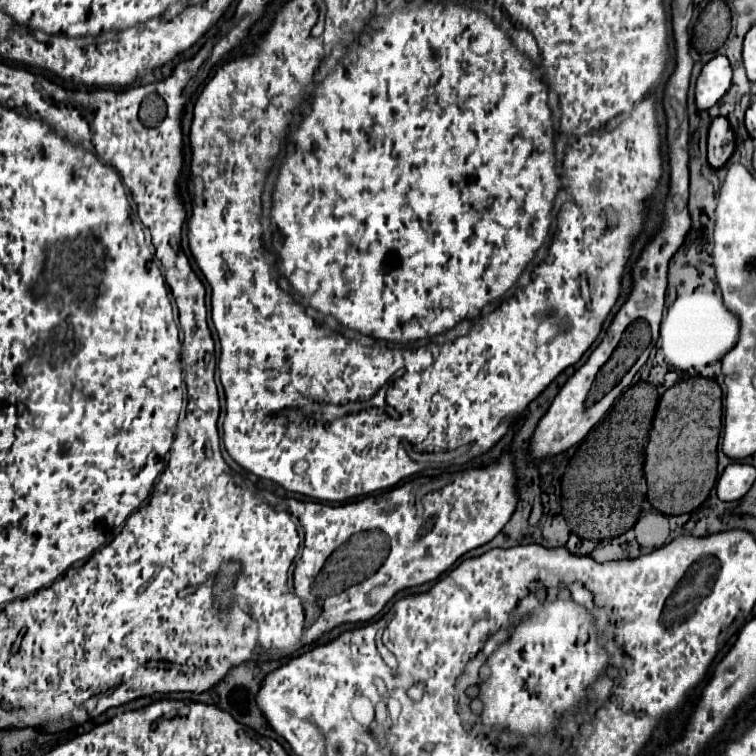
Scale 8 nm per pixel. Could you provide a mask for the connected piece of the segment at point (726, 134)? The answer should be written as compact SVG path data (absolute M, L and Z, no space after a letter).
M722 116L712 118L710 128L708 128L708 162L712 168L720 168L734 152L734 132L730 130L730 122Z

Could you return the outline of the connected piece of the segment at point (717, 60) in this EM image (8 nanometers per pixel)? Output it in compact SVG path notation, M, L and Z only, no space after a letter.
M718 54L710 62L704 64L698 80L696 80L696 106L700 110L708 110L714 106L730 88L732 68L726 56Z

